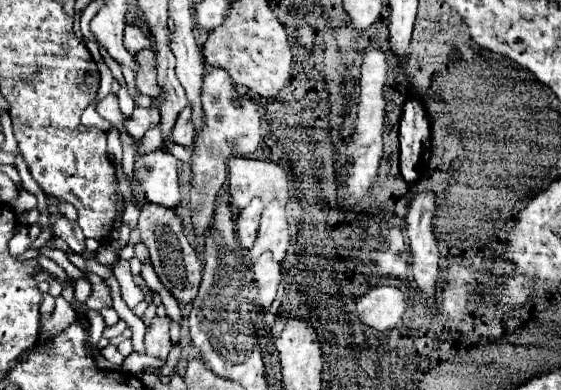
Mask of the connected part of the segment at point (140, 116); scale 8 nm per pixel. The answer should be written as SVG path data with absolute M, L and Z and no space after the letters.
M136 106L134 112L124 118L124 126L134 138L142 138L146 134L146 130L158 122L160 122L160 112L154 106L152 108Z

